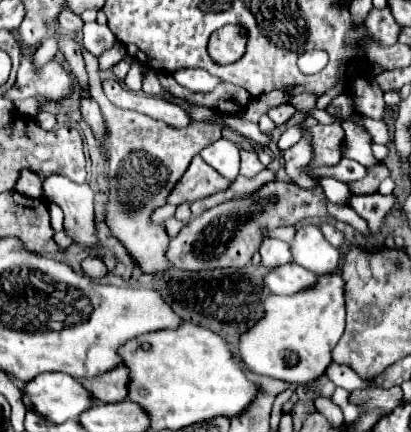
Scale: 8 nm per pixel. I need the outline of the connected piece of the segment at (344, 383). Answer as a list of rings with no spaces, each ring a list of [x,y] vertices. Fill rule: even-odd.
[[[332,362],[328,368],[326,368],[326,376],[340,388],[352,392],[352,390],[358,390],[358,388],[366,388],[366,380],[358,378],[358,374],[354,374],[348,366],[342,366],[342,364],[336,364]]]

